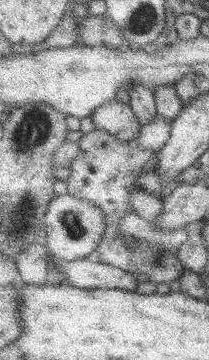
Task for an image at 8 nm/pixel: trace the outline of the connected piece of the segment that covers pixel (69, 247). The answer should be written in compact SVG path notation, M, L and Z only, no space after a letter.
M71 193L53 199L45 222L47 223L45 243L52 255L67 262L94 258L108 227L105 213L101 207L89 199L80 199Z

